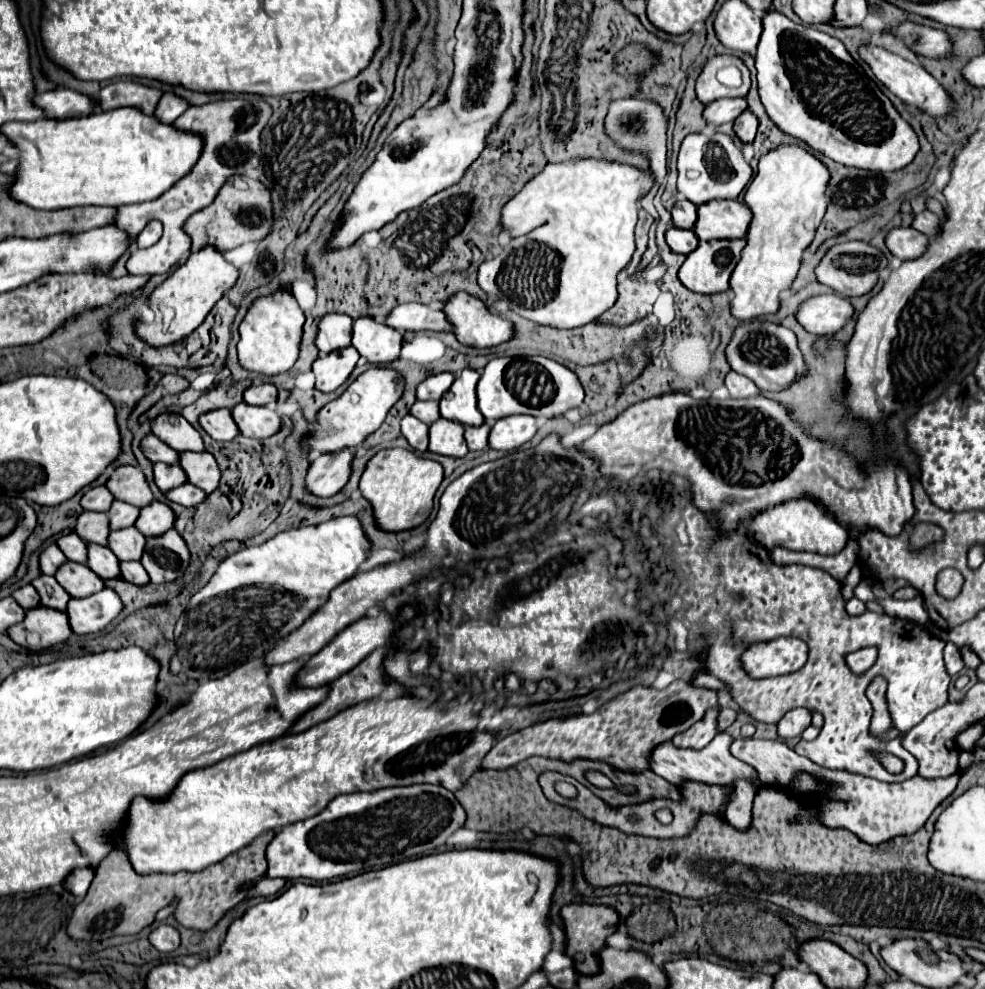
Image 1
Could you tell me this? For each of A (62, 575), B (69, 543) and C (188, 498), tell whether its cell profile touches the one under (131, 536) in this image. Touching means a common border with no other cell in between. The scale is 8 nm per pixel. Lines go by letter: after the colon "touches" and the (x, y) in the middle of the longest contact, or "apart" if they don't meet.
A: apart
B: apart
C: apart

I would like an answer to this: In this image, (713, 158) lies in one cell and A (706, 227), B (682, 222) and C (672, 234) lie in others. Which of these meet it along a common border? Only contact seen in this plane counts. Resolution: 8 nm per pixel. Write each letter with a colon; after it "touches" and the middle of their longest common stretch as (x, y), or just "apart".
A: touches (715, 199)
B: touches (690, 201)
C: apart

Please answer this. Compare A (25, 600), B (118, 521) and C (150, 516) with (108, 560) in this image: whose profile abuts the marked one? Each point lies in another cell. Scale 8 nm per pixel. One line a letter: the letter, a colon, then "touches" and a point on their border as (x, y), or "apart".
A: apart
B: apart
C: apart

